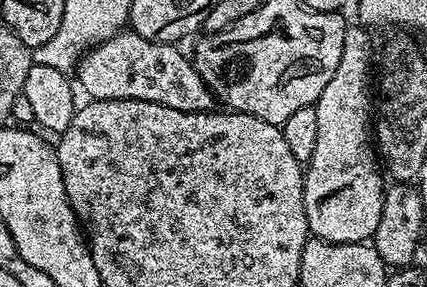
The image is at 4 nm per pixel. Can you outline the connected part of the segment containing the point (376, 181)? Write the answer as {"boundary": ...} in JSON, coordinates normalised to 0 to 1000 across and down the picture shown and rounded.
{"boundary":[[[815,77],[808,157],[799,157],[799,213],[770,296],[752,310],[752,338],[735,359],[742,380],[742,509],[733,547],[714,575],[710,697],[719,801],[740,833],[773,847],[855,847],[876,822],[897,739],[902,634],[888,599],[890,557],[874,495],[874,247],[869,261],[869,122],[852,84]]]}

